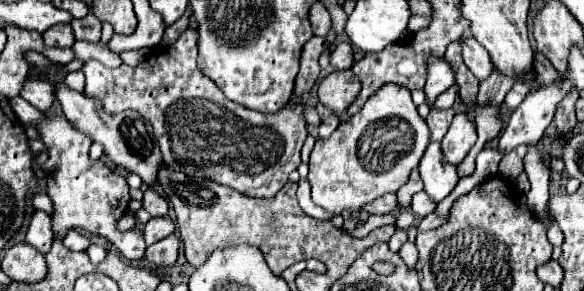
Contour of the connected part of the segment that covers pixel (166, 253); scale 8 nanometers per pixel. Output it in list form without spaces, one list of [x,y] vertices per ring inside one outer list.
[[[170,235],[150,247],[146,247],[146,255],[144,259],[148,259],[150,263],[154,265],[174,265],[178,261],[178,237],[176,235]]]

